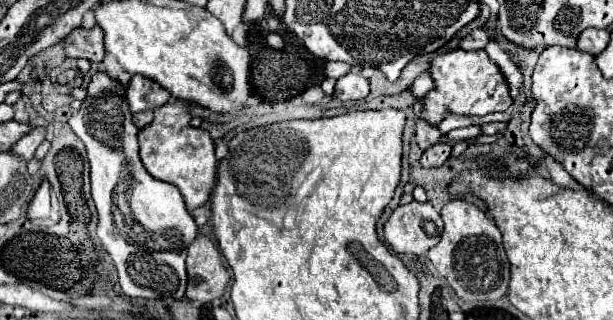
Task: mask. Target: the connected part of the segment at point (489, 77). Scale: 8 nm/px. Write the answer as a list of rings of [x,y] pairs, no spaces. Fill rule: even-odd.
[[[459,48],[455,52],[447,52],[435,56],[431,60],[429,74],[435,80],[435,88],[423,96],[423,112],[421,120],[431,126],[439,126],[439,122],[449,114],[459,116],[485,116],[491,112],[505,112],[513,98],[509,96],[509,86],[495,62],[489,60],[485,50],[467,51]]]

